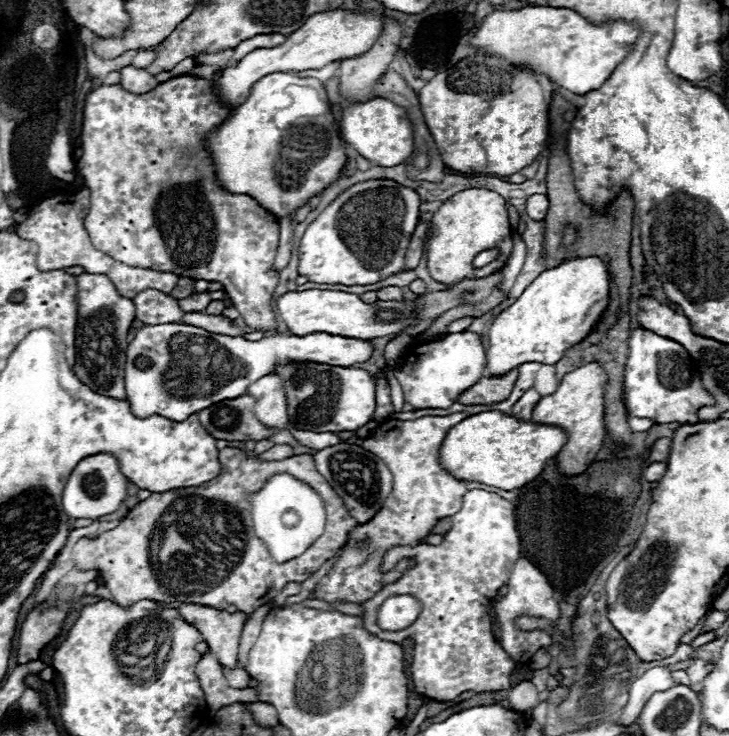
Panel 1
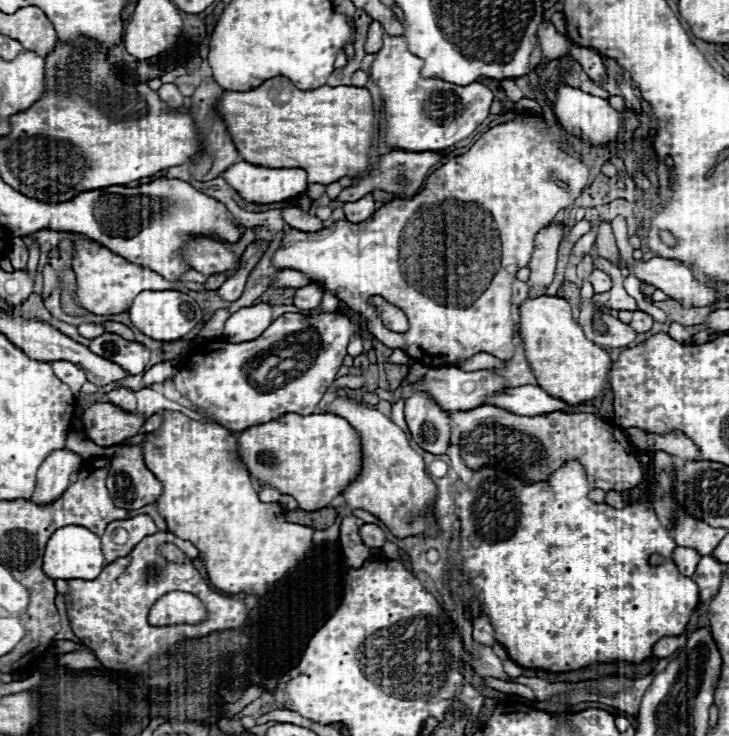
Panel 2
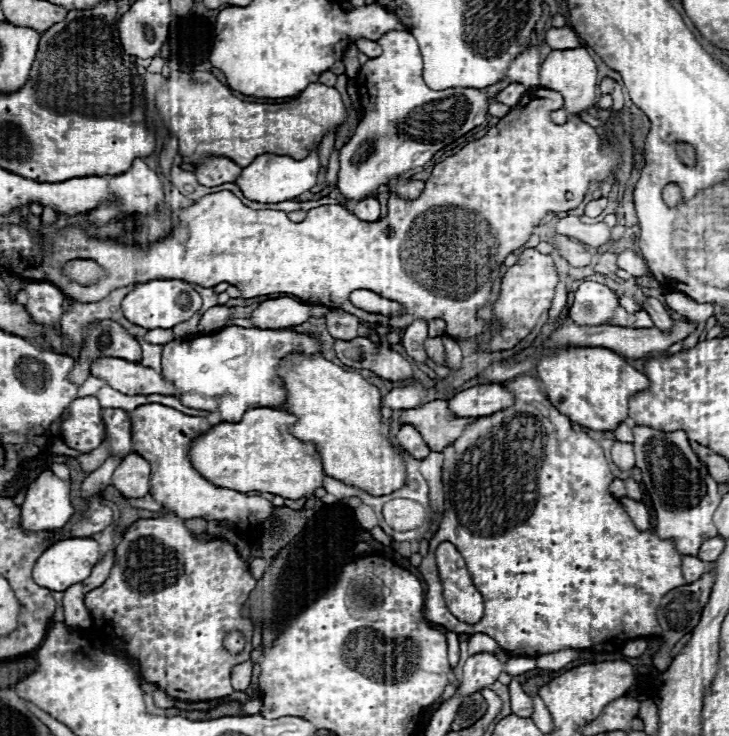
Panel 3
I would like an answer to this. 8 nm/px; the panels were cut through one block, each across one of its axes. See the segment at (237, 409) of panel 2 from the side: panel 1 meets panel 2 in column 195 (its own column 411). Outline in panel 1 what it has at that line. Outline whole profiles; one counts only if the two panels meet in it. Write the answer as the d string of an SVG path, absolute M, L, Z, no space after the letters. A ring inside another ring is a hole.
M466 330L458 334L448 334L434 342L412 346L404 366L394 370L394 376L404 390L406 402L412 404L414 410L450 408L456 402L456 398L466 388L470 388L470 384L476 384L482 378L484 366L486 366L486 350L480 340L480 334Z

